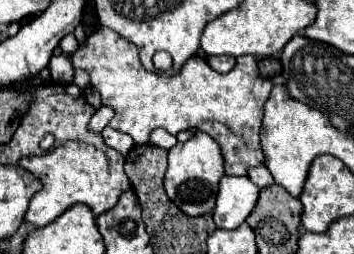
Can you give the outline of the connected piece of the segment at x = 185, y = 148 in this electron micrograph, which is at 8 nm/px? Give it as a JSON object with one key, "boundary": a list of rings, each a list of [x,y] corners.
{"boundary":[[[197,133],[185,143],[177,143],[173,149],[169,149],[169,167],[165,173],[163,187],[167,191],[167,197],[187,215],[199,217],[207,215],[215,207],[215,195],[217,195],[217,183],[219,175],[223,175],[223,157],[219,151],[219,145],[215,139],[211,139],[207,133]]]}

